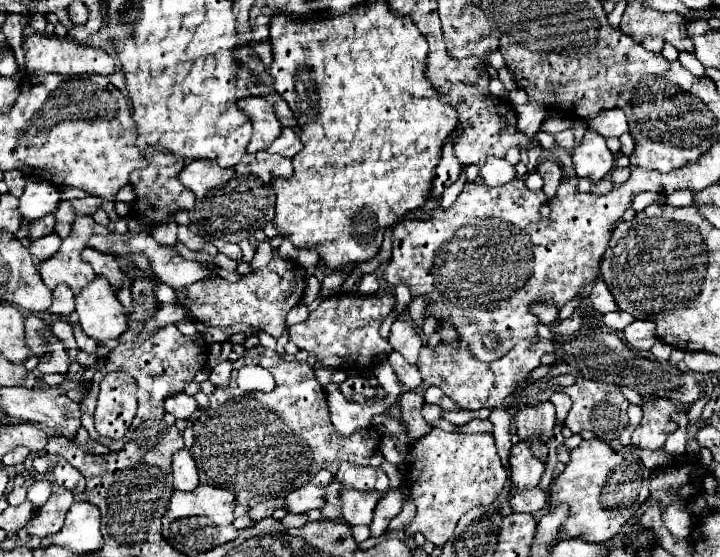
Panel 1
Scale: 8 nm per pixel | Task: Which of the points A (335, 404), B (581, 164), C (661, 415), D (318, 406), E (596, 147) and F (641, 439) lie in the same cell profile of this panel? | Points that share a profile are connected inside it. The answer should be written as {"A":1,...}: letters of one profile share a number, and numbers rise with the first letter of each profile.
{"A":1,"B":2,"C":3,"D":4,"E":2,"F":3}

